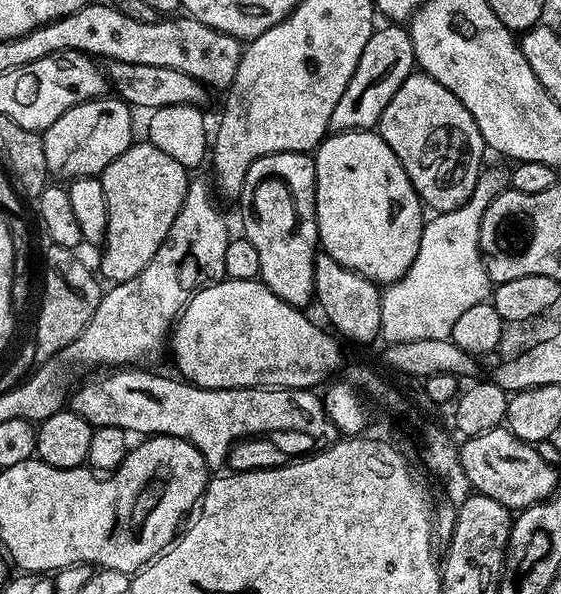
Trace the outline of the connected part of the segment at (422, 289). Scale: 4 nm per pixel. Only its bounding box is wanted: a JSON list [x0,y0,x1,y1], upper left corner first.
[381,170,504,342]

